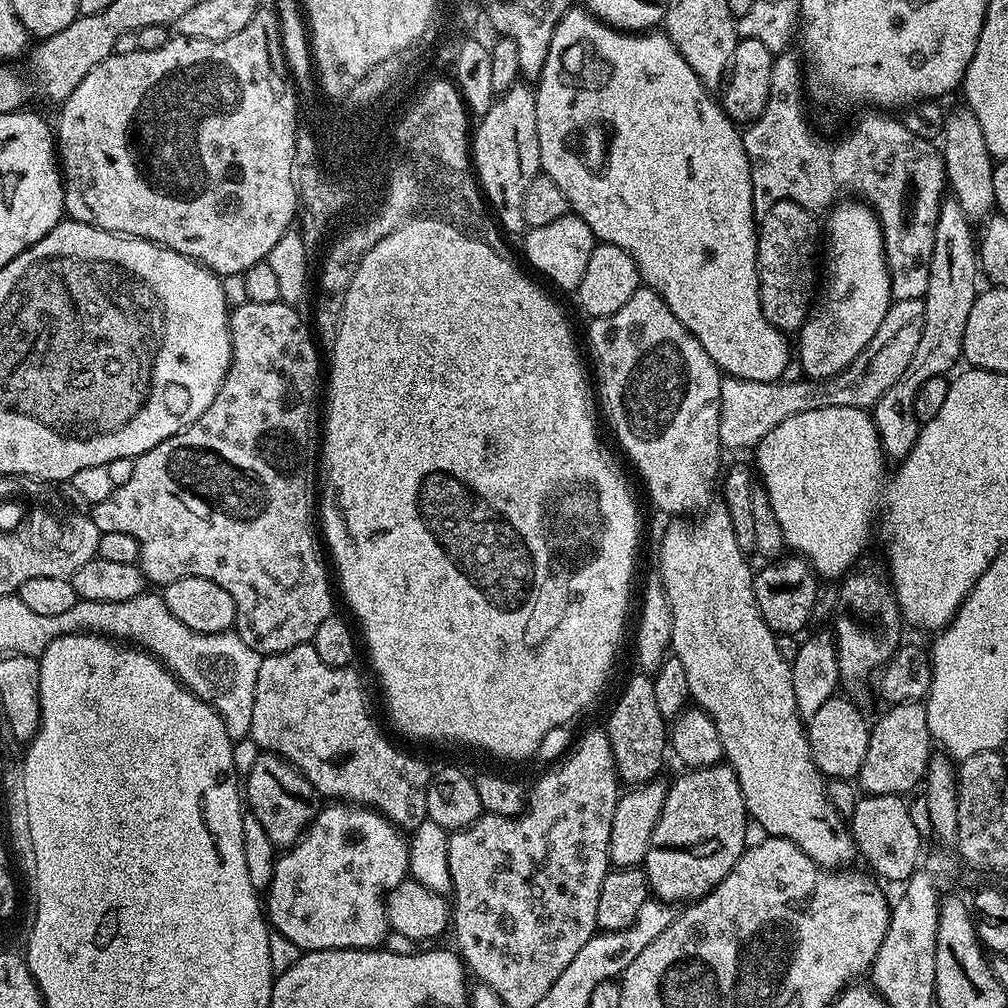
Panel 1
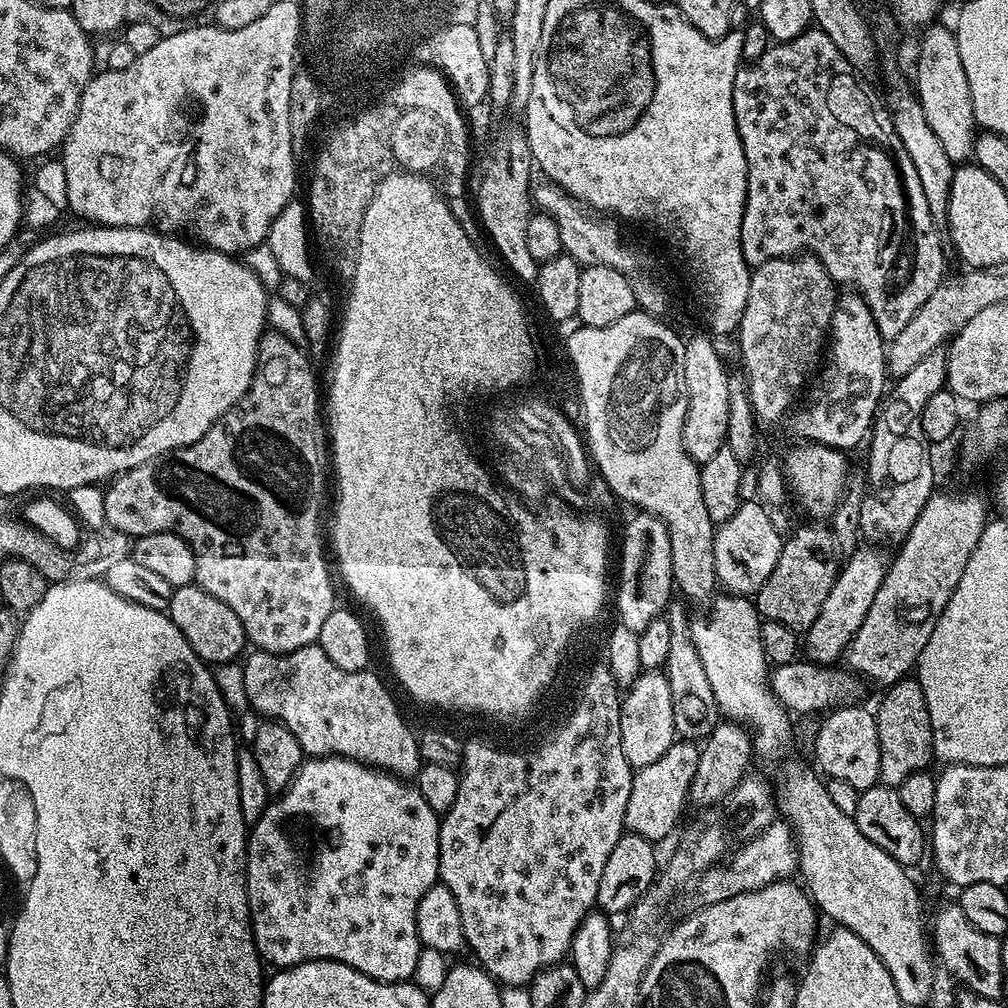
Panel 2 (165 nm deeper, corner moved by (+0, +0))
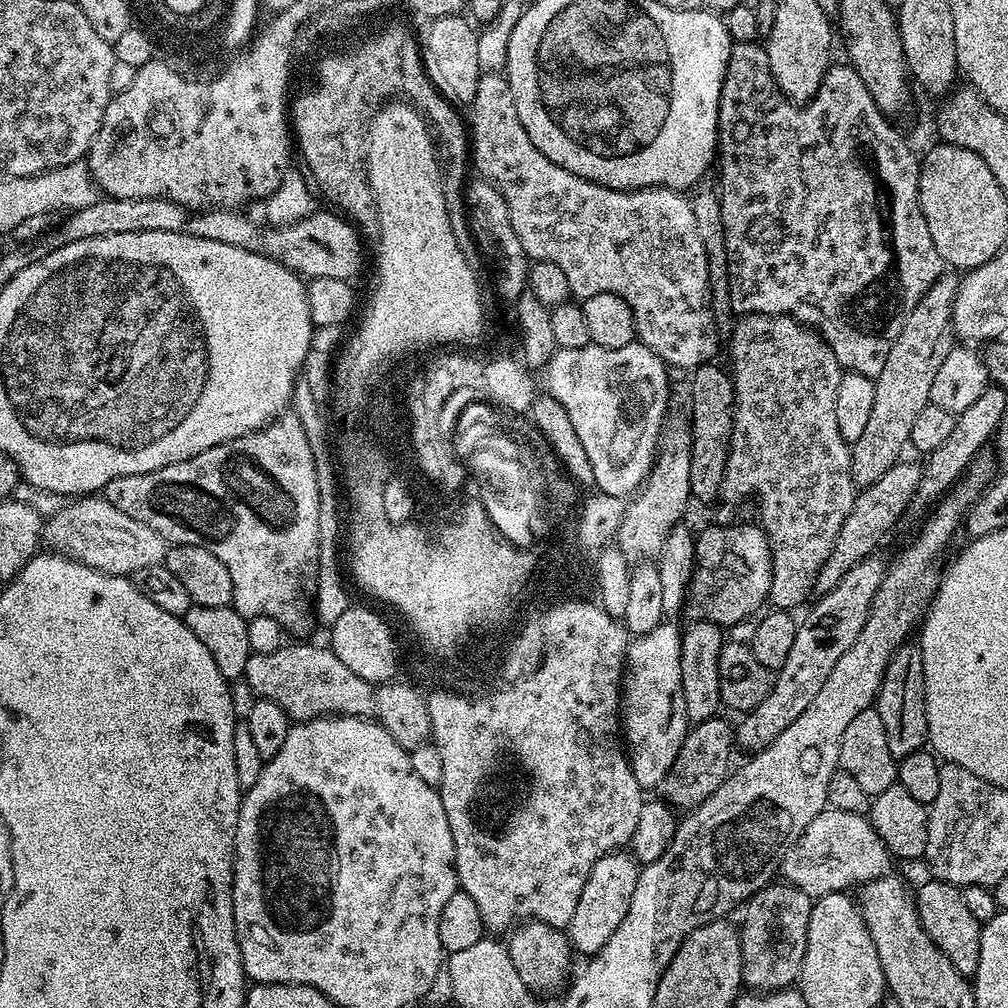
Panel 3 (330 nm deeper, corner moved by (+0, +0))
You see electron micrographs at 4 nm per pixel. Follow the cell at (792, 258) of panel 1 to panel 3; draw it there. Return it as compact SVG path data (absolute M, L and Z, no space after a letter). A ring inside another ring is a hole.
M757 312L741 315L735 321L735 328L730 339L728 352L732 355L732 389L734 390L734 406L732 407L732 433L728 443L728 461L726 462L726 474L722 478L720 496L728 500L744 500L747 496L756 495L760 503L759 527L764 530L764 537L768 539L768 545L772 551L772 585L768 591L771 603L780 610L796 610L816 587L816 575L818 570L826 562L836 546L836 539L842 530L842 524L846 522L846 516L856 501L858 491L856 484L851 480L851 452L849 441L842 438L842 432L838 430L838 386L842 369L838 358L834 358L834 350L821 337L820 333L809 328L807 323L793 319L791 316L759 316Z

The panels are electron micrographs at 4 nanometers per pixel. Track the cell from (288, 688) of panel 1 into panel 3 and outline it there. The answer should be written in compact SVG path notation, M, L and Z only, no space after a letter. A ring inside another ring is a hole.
M288 642L270 654L258 652L249 656L243 679L259 699L278 702L292 722L329 714L371 717L376 711L373 685L358 678L354 670L342 663L342 658L332 653L331 647L315 648L308 643L312 642Z

